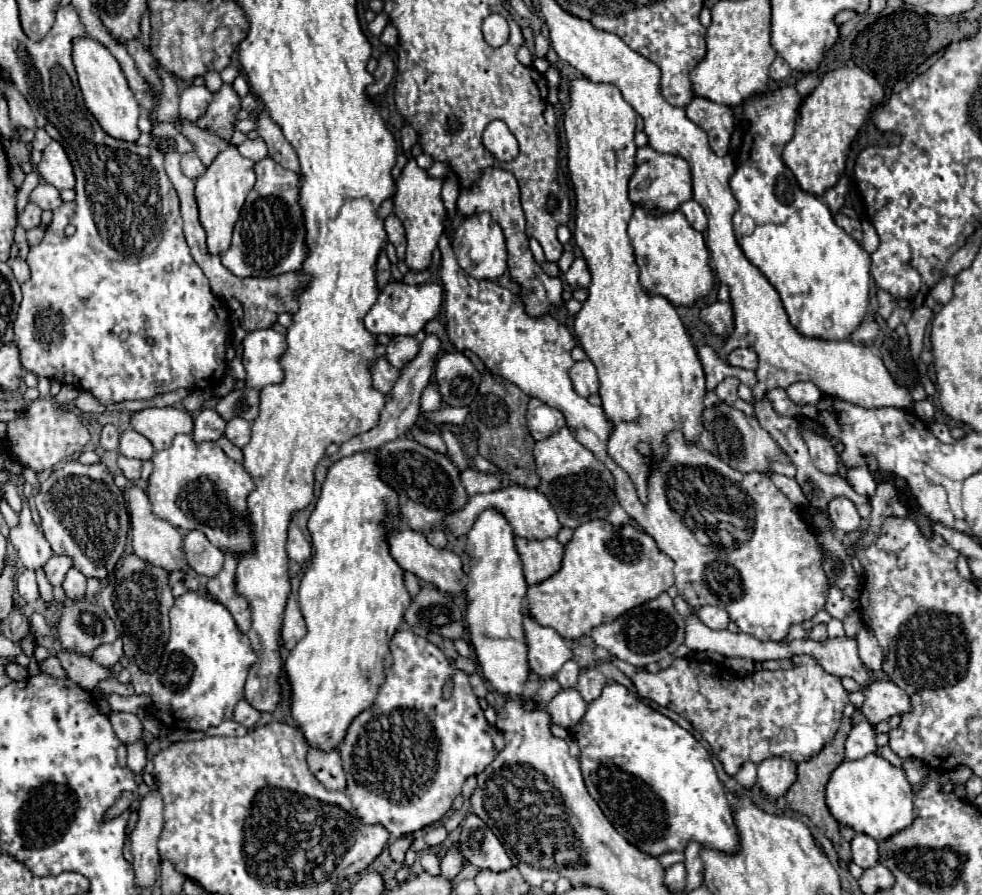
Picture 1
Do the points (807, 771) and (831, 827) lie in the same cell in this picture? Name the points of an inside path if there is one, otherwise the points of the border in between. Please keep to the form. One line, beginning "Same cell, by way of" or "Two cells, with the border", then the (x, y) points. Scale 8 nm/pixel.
Same cell, by way of (818, 799)

